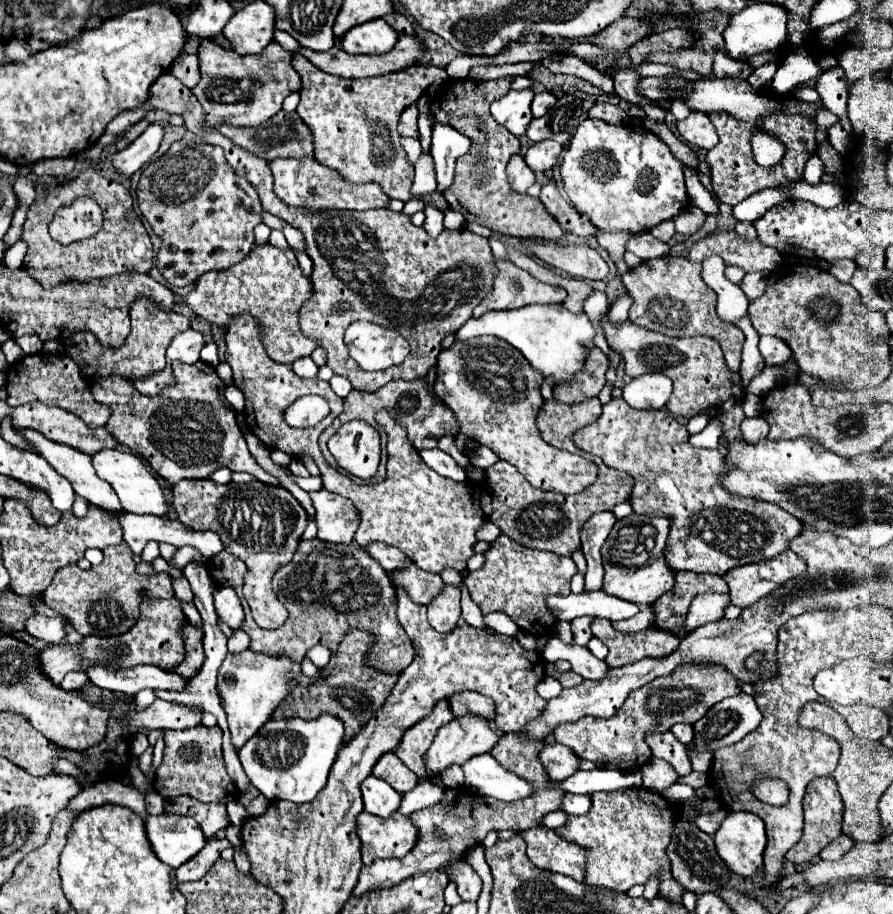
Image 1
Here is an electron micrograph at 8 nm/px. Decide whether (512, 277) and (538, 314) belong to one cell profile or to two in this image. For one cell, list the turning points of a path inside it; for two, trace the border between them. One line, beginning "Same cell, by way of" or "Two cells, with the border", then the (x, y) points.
Two cells, with the border (473, 317), (481, 316), (483, 315), (483, 313), (492, 310), (516, 309), (524, 307), (525, 305), (532, 304), (562, 305)

